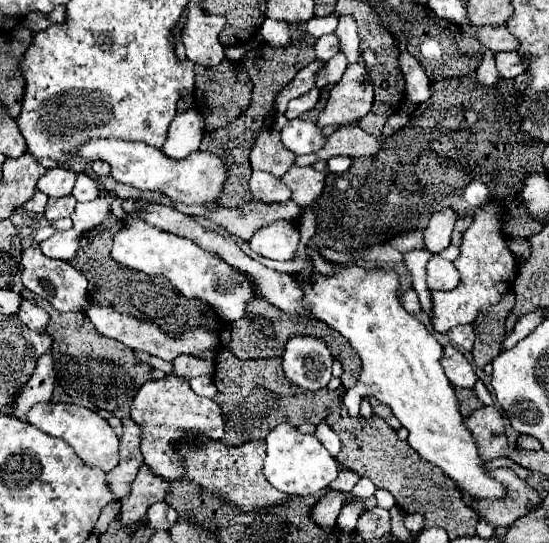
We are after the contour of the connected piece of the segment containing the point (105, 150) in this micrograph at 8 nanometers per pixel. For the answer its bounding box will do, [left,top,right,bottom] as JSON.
[74,139,228,207]

